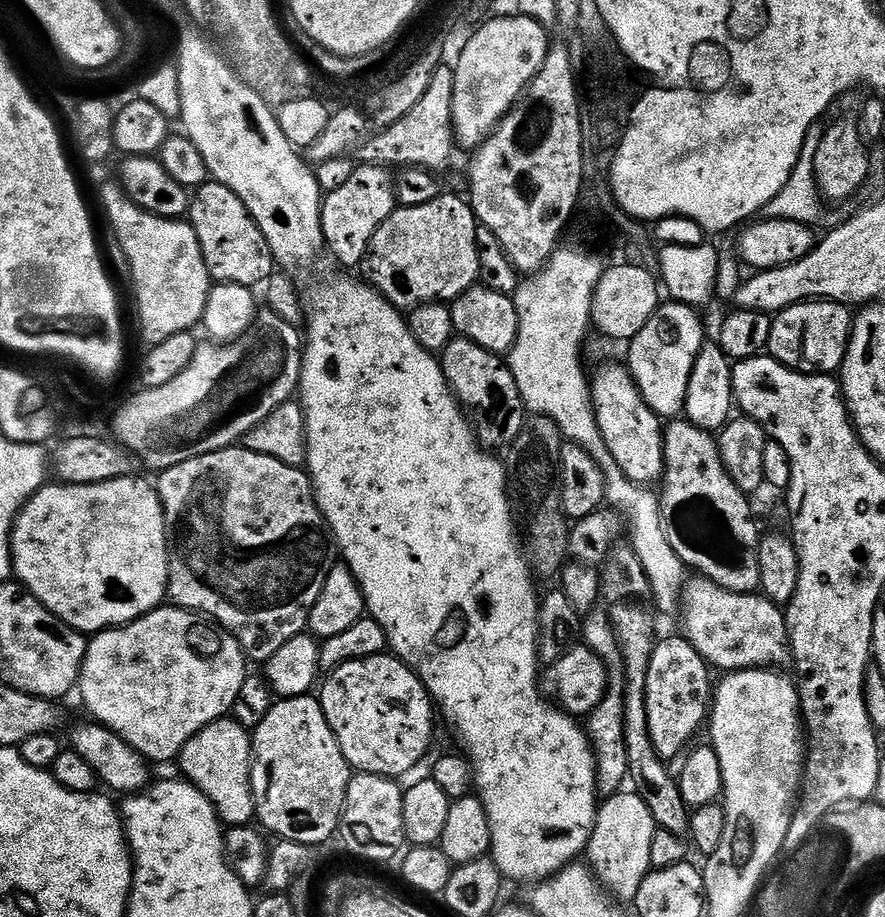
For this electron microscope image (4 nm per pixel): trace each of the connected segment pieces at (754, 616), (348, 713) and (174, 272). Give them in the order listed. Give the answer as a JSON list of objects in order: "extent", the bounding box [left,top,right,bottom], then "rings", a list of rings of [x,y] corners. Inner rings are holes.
[{"extent":[682,578,789,674],"rings":[[[692,578],[682,593],[683,614],[683,635],[713,669],[725,668],[723,671],[731,674],[747,668],[780,666],[789,655],[785,613],[763,595],[731,592],[712,580]]]},{"extent":[318,654,434,778],"rings":[[[392,654],[351,660],[329,676],[332,677],[328,681],[323,681],[324,689],[323,684],[319,689],[318,699],[326,714],[326,722],[330,722],[330,730],[334,730],[338,746],[349,765],[356,772],[393,778],[401,778],[411,768],[418,767],[420,759],[427,754],[428,747],[432,744],[432,708],[434,712],[433,701],[420,677],[403,660]]]},{"extent":[100,182,214,346],"rings":[[[116,182],[101,190],[100,200],[132,271],[136,304],[140,307],[140,332],[146,345],[155,346],[183,332],[191,333],[195,324],[197,327],[203,321],[206,302],[214,287],[191,223],[167,220],[142,210]]]}]

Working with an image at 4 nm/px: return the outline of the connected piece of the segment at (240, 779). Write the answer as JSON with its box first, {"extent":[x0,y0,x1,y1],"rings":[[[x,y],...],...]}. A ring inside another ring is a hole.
{"extent":[178,718,257,826],"rings":[[[233,718],[215,720],[185,746],[178,757],[183,775],[215,806],[228,826],[248,826],[257,819],[256,796],[252,793],[252,737]]]}

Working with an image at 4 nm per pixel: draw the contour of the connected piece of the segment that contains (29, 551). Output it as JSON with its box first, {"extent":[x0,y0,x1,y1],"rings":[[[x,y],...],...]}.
{"extent":[12,475,170,634],"rings":[[[131,475],[86,485],[52,482],[41,488],[16,518],[16,527],[12,530],[12,571],[15,579],[29,592],[34,593],[57,618],[78,632],[95,634],[106,632],[109,628],[123,628],[125,624],[132,624],[142,619],[148,612],[165,603],[168,595],[168,557],[170,555],[168,525],[164,522],[164,507],[160,505],[159,491],[153,485],[151,488],[146,481],[138,479],[135,475]]]}

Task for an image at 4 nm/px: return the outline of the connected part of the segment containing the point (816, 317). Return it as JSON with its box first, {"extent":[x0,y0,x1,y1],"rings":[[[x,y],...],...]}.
{"extent":[768,300,854,376],"rings":[[[810,300],[803,304],[795,304],[789,308],[783,308],[775,313],[772,329],[770,330],[770,342],[768,352],[779,364],[792,368],[795,372],[807,372],[809,376],[822,376],[836,374],[844,367],[844,359],[848,353],[848,344],[852,340],[852,325],[854,316],[845,305],[833,304],[831,300]]]}

